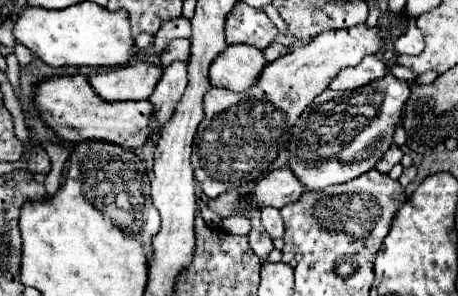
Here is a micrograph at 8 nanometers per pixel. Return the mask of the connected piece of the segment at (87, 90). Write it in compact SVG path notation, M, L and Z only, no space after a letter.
M74 75L74 77L52 77L42 81L36 87L36 105L40 109L40 117L66 141L82 143L90 139L118 143L126 149L142 147L150 133L144 133L146 129L152 131L150 117L154 113L154 107L150 101L118 101L118 103L106 103L104 99L98 99L98 93L90 87L86 75Z

